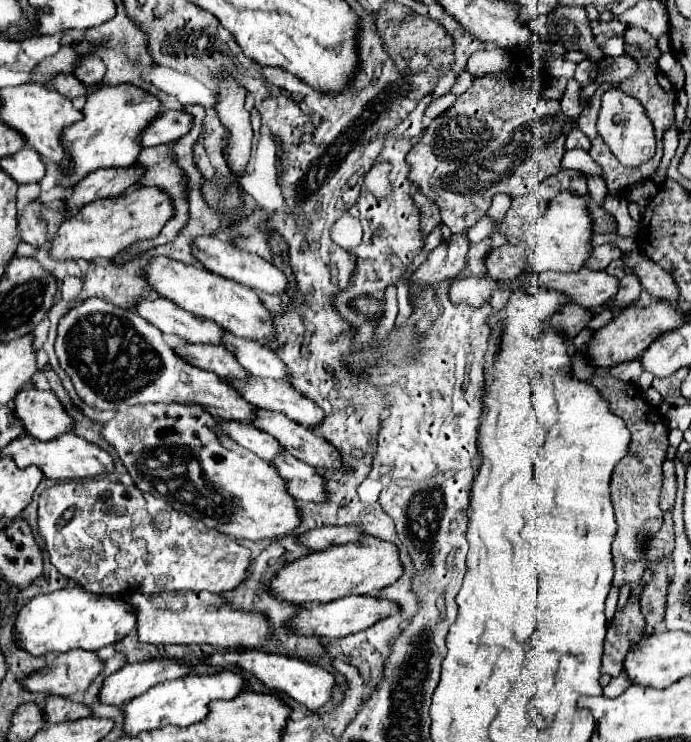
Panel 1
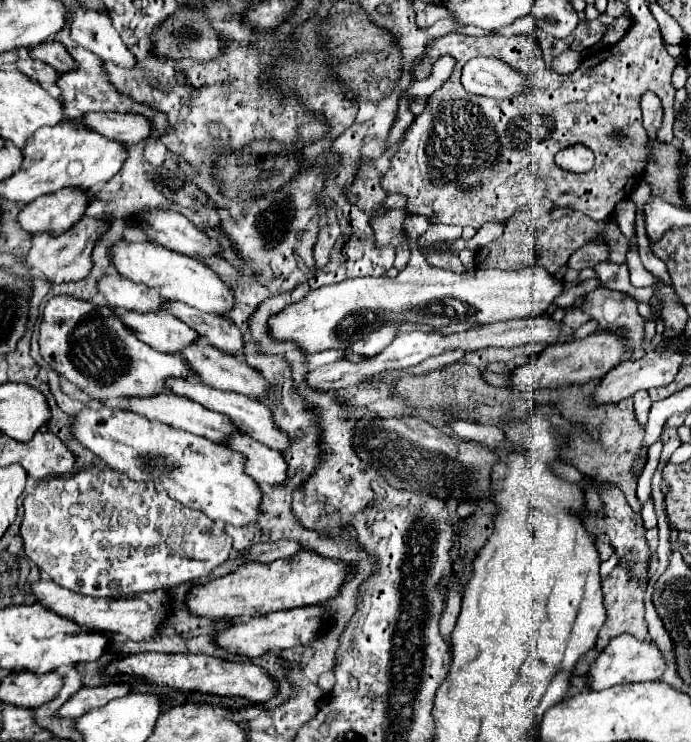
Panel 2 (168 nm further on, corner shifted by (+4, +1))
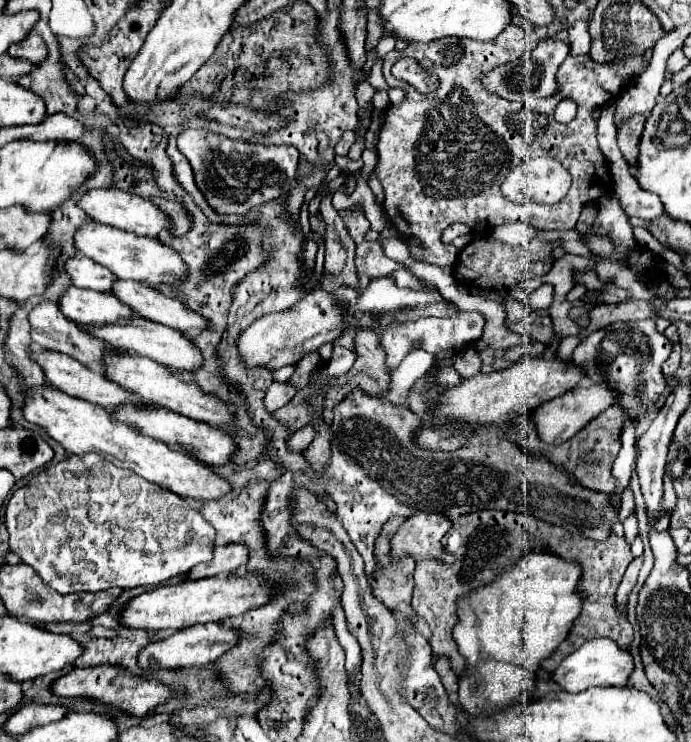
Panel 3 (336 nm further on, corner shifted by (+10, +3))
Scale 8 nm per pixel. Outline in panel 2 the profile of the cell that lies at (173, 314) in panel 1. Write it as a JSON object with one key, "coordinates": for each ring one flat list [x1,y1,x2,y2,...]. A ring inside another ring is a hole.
{"coordinates":[[108,272,98,280,98,290,106,296,108,304,120,310,134,312,160,312,164,300,154,292,154,288,146,288,144,284,134,284,116,272]]}

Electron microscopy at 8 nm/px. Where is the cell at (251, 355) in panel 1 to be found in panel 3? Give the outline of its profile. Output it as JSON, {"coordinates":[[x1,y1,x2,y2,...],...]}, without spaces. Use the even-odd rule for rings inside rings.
{"coordinates":[[118,280,112,294,116,294,116,298,122,302,128,302,128,306,132,306,132,310,136,310,136,314,142,318,166,324,180,332,198,332,210,328,210,322,204,316,196,314,180,300,174,300,156,288,130,280]]}

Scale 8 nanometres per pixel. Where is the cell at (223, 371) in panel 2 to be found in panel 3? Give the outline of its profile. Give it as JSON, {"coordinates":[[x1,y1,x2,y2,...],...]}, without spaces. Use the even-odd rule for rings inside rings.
{"coordinates":[[136,318,136,322,120,322,118,326,84,326,84,328,92,330,92,334,96,334,98,338,104,338,106,342,110,342,118,348,124,348,124,350,140,354,140,356,148,356,154,362,158,362,166,368,178,370,182,374,196,374,204,366,202,350,190,338,186,338,180,330,150,322,146,318]]}

